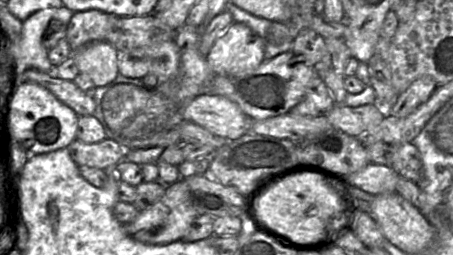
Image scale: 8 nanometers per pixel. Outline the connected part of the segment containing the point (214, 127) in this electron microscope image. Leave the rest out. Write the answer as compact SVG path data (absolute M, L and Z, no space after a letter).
M202 94L191 100L183 113L184 121L193 122L216 136L231 141L249 132L251 120L227 97Z

